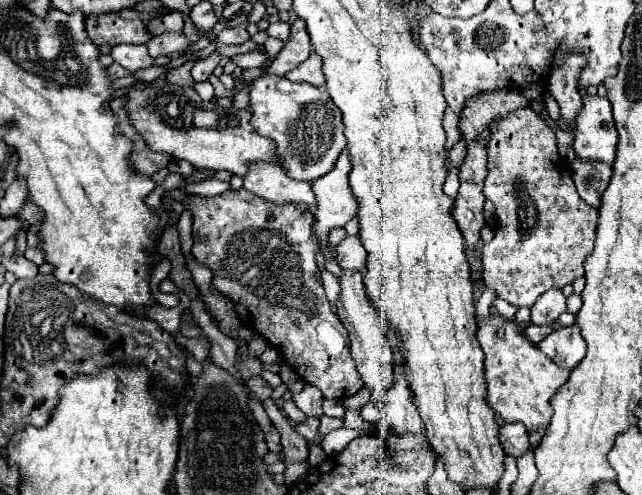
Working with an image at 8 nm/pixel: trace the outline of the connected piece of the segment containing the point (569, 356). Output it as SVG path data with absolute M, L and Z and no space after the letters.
M571 325L571 327L565 327L561 331L547 335L537 347L547 357L551 357L555 365L565 367L569 371L585 357L585 341L577 325Z

